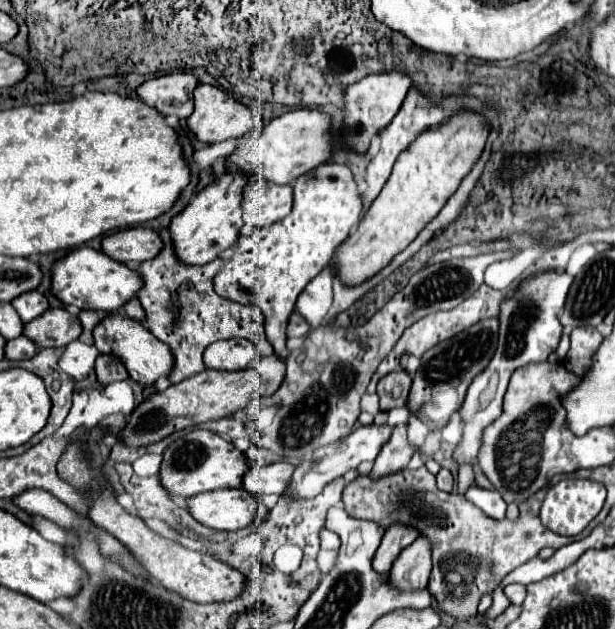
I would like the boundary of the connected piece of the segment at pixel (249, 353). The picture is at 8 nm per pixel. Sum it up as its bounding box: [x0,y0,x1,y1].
[204,341,260,371]

